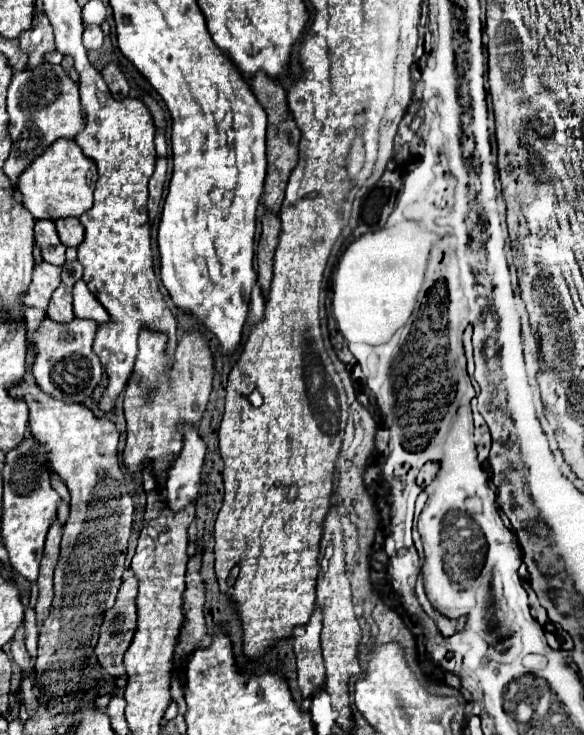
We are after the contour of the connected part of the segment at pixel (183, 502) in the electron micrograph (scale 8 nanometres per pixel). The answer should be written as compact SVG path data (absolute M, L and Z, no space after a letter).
M184 426L184 448L168 470L166 482L166 502L174 512L184 510L188 504L196 502L200 490L202 464L206 456L206 444L198 436L194 426Z

